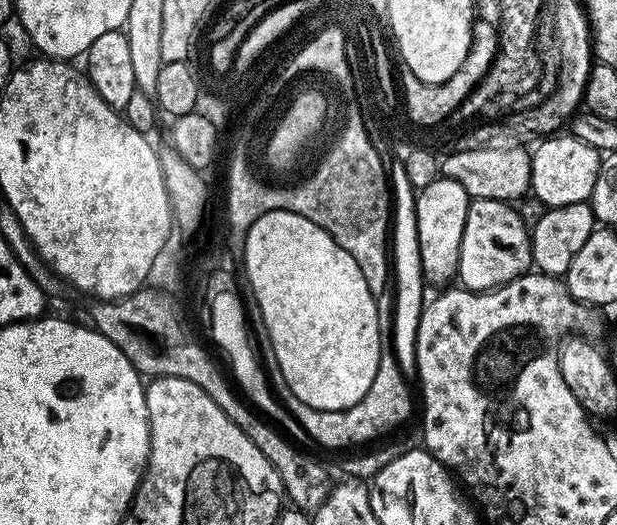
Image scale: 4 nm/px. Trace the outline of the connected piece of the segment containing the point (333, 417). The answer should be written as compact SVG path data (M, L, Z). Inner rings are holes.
M380 293L375 296L377 307L377 327L383 325L383 339L381 341L381 363L377 363L377 375L373 375L373 387L365 391L365 399L345 411L317 411L317 407L309 407L309 403L301 403L293 391L289 391L289 383L285 383L285 375L275 365L273 355L273 342L269 339L269 331L265 328L265 319L261 319L261 311L257 307L257 299L251 301L251 297L243 300L244 311L247 315L247 323L254 338L254 344L261 358L262 366L270 378L271 388L275 396L282 401L285 408L291 412L301 427L312 437L316 446L324 445L327 449L347 449L350 445L363 445L398 425L403 425L411 417L411 389L408 378L403 376L399 369L398 359L394 353L394 307L392 296Z

